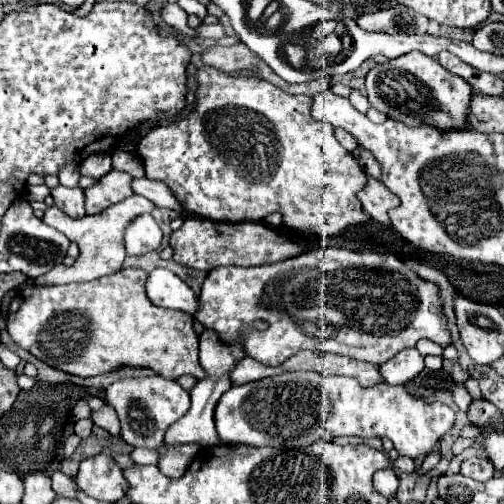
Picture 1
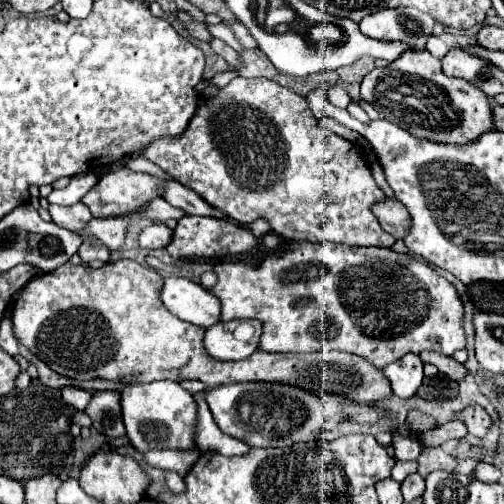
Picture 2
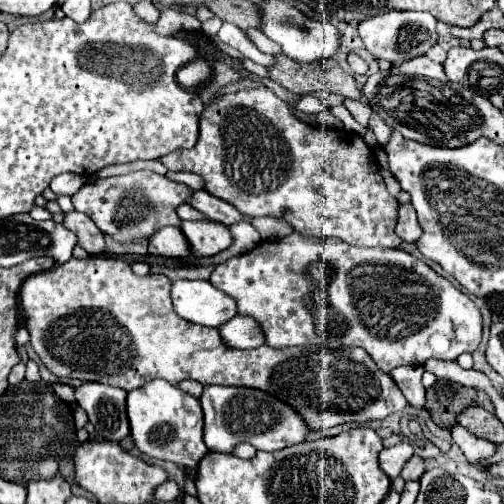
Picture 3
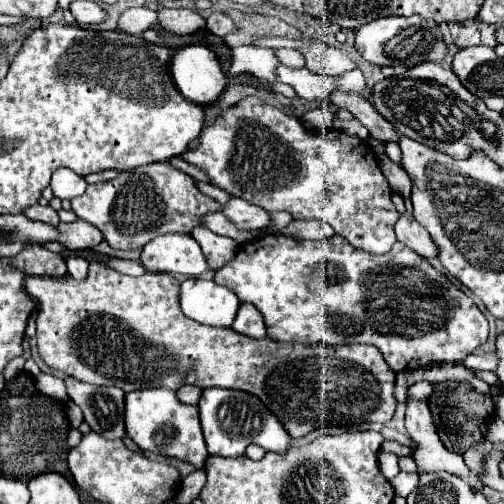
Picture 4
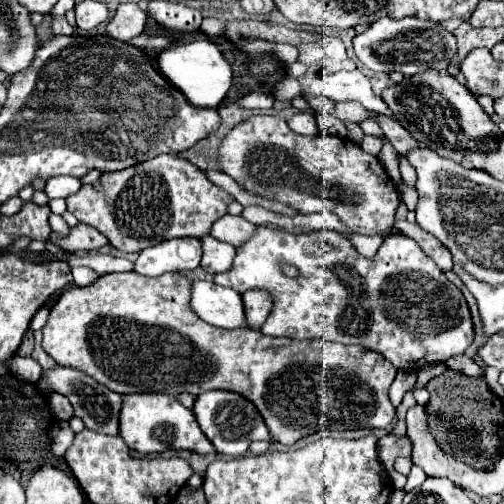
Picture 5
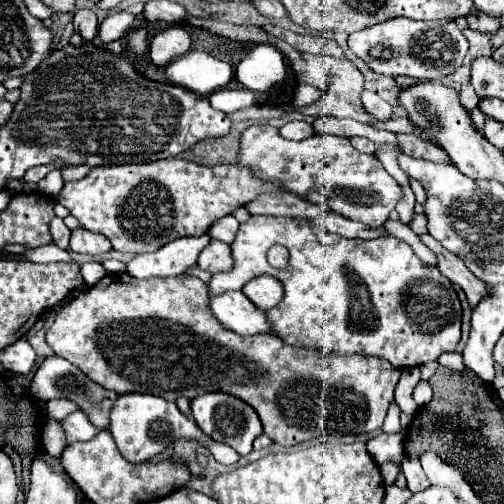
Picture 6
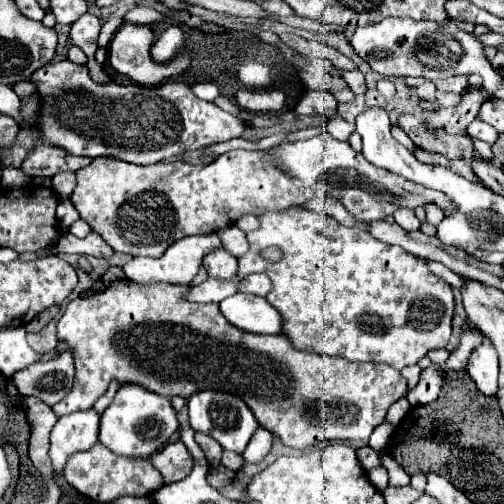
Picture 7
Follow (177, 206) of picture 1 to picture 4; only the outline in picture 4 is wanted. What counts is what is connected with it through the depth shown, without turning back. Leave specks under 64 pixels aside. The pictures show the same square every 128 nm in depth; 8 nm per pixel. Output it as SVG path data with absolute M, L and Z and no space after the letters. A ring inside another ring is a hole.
M230 198L226 206L222 206L222 212L238 226L244 230L256 230L256 228L268 228L270 226L270 214L254 206L242 198Z

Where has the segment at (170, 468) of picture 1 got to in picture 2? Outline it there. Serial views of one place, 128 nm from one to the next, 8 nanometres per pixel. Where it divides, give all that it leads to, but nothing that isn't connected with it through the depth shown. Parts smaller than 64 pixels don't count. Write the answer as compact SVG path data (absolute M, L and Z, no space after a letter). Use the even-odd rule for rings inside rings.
M166 472L166 482L168 482L170 490L172 490L172 492L176 492L176 494L180 494L180 492L184 492L184 490L186 490L186 484L184 484L182 476L180 476L180 474L176 474L176 472Z

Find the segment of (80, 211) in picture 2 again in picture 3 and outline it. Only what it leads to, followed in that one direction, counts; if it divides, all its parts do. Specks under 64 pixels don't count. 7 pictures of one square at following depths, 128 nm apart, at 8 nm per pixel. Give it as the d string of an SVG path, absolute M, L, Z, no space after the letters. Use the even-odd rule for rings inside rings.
M68 212L65 214L64 226L76 234L78 244L88 252L88 254L100 254L104 252L104 234L96 228L96 224L90 220L90 216L80 214L80 212Z

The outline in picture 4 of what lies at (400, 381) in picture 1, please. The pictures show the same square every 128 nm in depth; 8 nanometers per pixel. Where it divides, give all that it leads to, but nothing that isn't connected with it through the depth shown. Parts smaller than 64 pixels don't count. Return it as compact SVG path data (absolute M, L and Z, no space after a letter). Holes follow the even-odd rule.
M423 400L406 402L406 432L416 444L412 458L418 466L418 472L450 472L460 478L472 476L472 470L466 466L464 458L446 450L436 434L432 414L428 412L428 403Z

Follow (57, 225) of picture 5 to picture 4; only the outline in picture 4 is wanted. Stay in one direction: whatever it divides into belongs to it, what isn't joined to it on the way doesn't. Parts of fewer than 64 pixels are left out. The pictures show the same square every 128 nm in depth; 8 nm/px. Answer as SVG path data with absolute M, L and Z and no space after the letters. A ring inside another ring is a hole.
M37 203L28 207L24 211L24 214L31 220L45 222L54 226L57 226L60 223L57 211L49 205L42 206Z

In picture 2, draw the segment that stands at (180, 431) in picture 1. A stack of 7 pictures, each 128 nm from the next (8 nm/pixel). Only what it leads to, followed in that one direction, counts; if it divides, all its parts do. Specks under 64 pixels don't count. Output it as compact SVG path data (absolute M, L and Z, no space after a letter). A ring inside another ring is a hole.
M258 320L218 322L206 330L204 346L216 360L240 360L256 352L262 334ZM204 392L194 396L198 402L198 424L196 424L196 442L200 450L214 450L220 452L224 456L242 456L250 450L248 444L244 444L242 440L230 438L226 434L220 432L220 428L216 426L210 408L204 400Z

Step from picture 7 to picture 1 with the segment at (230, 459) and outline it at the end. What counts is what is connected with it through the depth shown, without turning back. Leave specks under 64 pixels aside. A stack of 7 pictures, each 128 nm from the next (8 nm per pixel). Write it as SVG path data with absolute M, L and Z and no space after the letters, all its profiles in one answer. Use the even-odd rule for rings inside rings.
M160 376L148 378L122 378L106 390L106 402L116 410L120 418L120 436L130 446L158 448L164 444L164 434L172 422L182 418L190 408L188 392L176 382Z

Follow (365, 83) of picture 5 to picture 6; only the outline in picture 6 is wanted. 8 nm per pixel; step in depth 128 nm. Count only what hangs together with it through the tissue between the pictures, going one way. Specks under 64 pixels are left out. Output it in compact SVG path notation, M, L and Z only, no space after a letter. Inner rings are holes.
M367 89L362 91L362 102L366 112L374 120L385 120L393 114L393 108L386 100L382 100L378 94L374 94Z

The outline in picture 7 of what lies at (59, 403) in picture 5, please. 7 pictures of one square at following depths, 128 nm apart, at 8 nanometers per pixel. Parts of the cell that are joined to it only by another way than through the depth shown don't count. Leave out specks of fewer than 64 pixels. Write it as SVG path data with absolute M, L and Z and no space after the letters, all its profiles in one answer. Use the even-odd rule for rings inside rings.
M120 280L110 284L104 292L74 298L58 320L58 340L74 350L76 378L70 394L52 408L56 416L92 408L112 380L122 384L134 382L166 398L188 398L200 390L218 390L220 386L220 390L240 396L254 412L260 426L280 436L286 446L310 448L326 440L368 440L372 430L382 424L390 404L408 392L406 380L398 370L388 368L388 364L352 362L340 356L302 352L296 350L284 334L262 336L244 332L222 316L218 304L188 302L184 300L184 292L188 292L188 286L144 286L130 280Z

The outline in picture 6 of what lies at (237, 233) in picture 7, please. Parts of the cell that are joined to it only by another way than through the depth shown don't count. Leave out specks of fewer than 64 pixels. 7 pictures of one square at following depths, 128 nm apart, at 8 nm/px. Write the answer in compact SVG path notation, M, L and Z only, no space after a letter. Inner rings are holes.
M230 214L230 216L224 216L220 218L218 222L214 222L208 230L210 238L216 238L220 242L226 242L226 244L232 244L234 238L236 238L236 232L238 232L238 220Z

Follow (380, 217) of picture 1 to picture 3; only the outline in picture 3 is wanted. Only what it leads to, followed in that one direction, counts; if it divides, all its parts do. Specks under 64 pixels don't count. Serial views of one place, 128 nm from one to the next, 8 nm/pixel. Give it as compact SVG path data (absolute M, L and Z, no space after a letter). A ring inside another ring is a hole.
M400 204L398 210L398 224L396 224L396 234L410 244L416 244L416 240L422 236L422 228L416 220L416 212L412 204Z

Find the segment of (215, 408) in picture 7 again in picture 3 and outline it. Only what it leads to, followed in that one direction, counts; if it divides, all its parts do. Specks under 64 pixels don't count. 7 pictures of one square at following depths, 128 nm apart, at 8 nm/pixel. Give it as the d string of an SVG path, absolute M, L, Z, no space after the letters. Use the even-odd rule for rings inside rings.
M206 386L200 400L204 410L204 442L212 452L230 454L240 442L248 442L258 450L276 452L304 442L306 434L310 432L304 420L300 422L300 416L296 416L292 408L254 388Z

